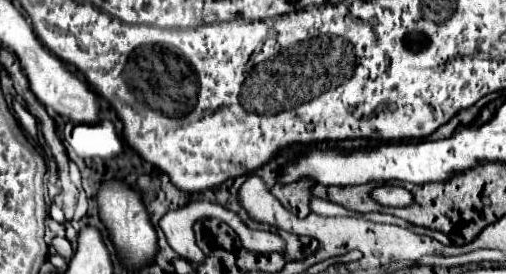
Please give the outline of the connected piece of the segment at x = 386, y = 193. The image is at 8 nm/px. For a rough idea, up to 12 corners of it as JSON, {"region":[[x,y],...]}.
{"region":[[381,185],[373,199],[381,205],[407,207],[413,195],[403,187]]}

